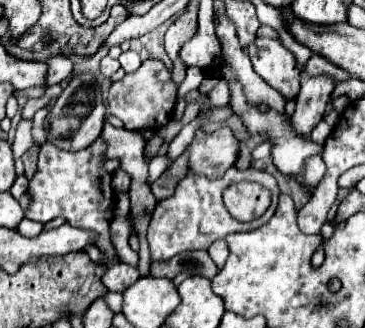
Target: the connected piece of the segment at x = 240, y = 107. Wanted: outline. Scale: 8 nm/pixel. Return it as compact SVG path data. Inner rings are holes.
M231 85L231 107L233 107L233 111L235 111L237 115L243 117L243 121L245 121L249 133L253 133L253 135L255 135L255 133L265 133L265 135L269 137L269 141L275 145L275 147L273 147L273 153L271 153L271 155L273 155L273 163L275 163L277 169L279 169L281 173L285 173L285 175L291 175L291 177L299 179L299 173L301 173L301 169L303 169L303 161L305 161L309 155L319 153L319 149L321 149L321 145L313 143L311 139L297 137L297 135L293 133L291 123L287 121L285 115L279 115L279 113L275 113L273 109L269 109L267 113L263 113L263 111L259 111L259 107L247 105L247 103L245 103L245 97L243 97L243 91L241 91L239 85Z

